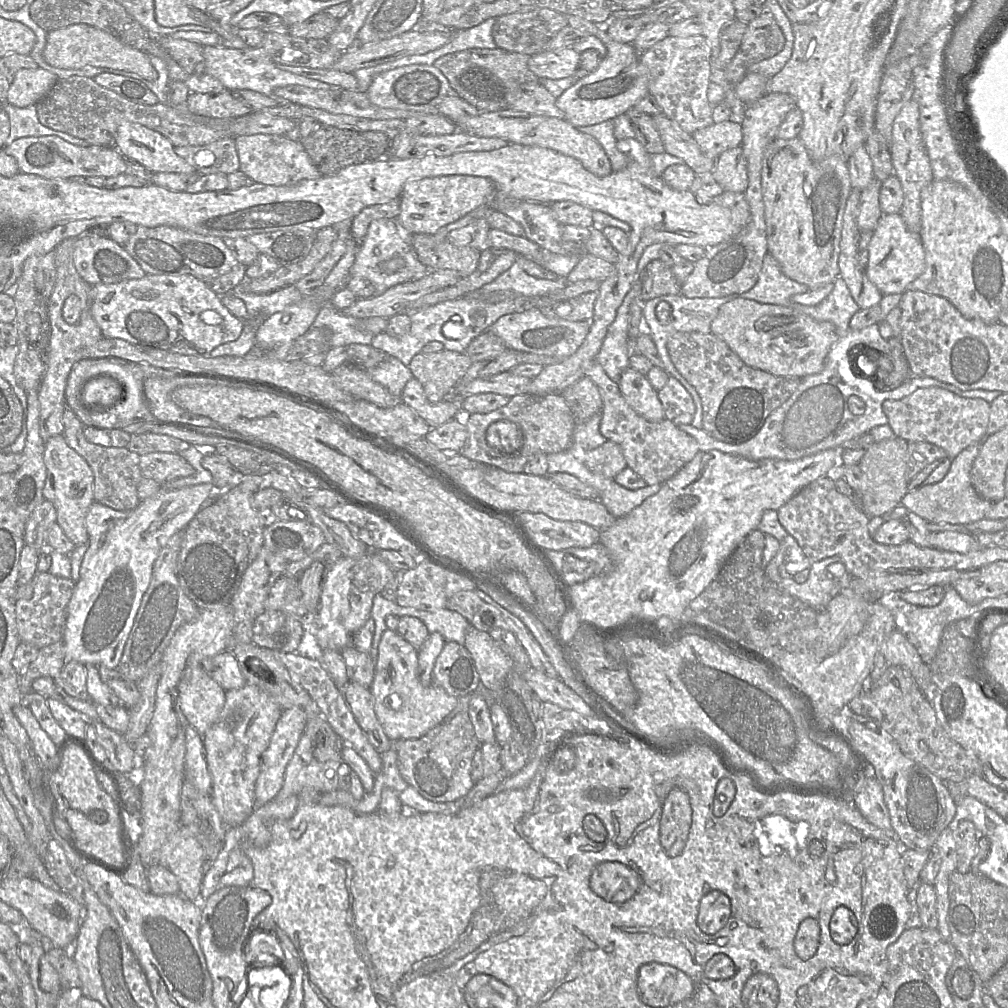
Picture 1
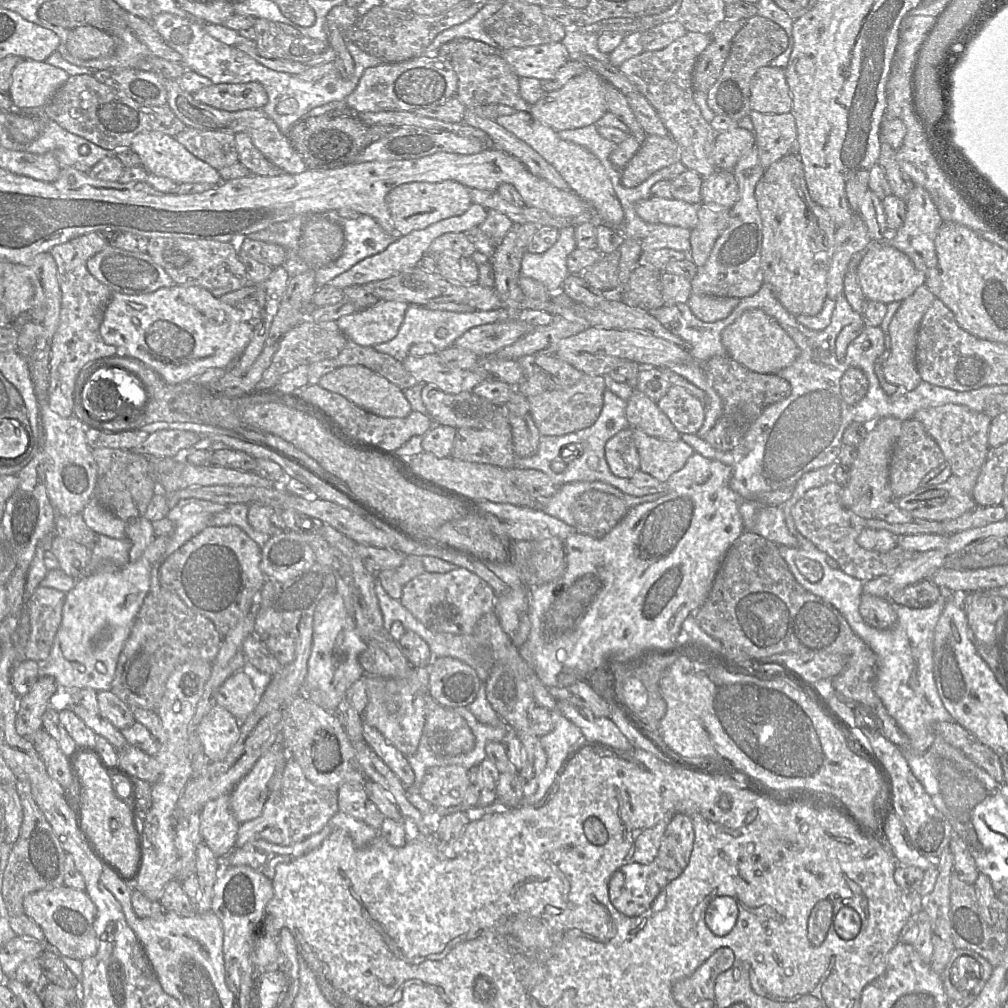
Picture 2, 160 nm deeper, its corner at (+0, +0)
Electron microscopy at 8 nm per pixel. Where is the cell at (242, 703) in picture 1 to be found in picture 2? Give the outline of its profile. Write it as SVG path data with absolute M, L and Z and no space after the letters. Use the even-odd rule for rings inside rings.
M230 794L208 801L200 813L200 835L217 858L225 858L235 848L239 826L230 809Z

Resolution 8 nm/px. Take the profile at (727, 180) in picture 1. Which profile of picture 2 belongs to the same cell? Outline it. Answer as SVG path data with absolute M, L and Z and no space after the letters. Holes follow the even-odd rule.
M716 170L703 179L701 203L716 204L731 209L738 199L738 185L733 171Z

